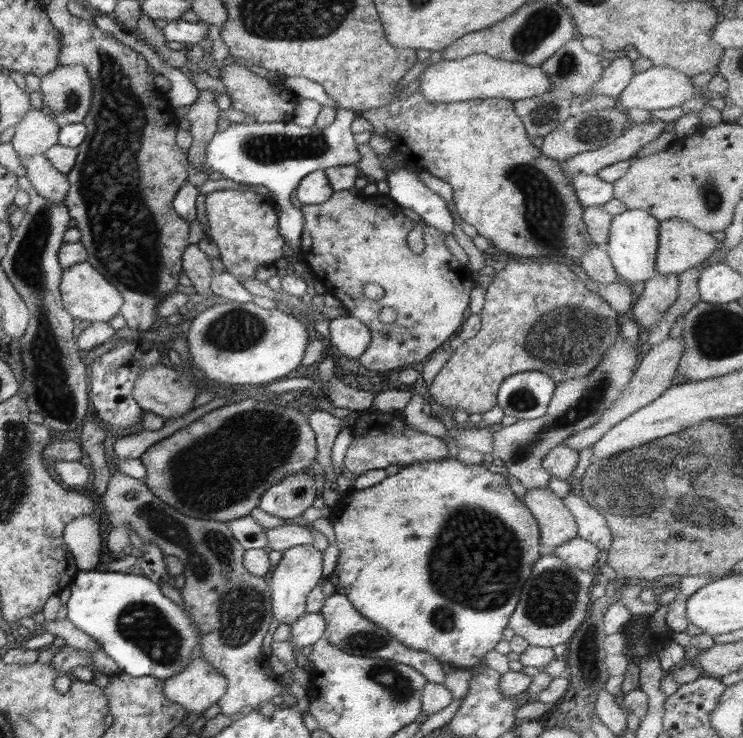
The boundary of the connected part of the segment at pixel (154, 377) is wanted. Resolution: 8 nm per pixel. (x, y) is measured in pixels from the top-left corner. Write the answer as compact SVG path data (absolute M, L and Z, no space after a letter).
M151 364L149 368L143 368L139 376L135 378L135 384L131 388L131 398L139 405L139 408L153 412L155 416L161 416L164 420L177 420L185 416L187 412L194 410L193 398L197 390L187 376L181 376L174 369L165 367L161 364Z

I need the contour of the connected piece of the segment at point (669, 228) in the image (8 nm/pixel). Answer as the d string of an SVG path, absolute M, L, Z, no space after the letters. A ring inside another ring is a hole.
M661 220L658 224L655 271L659 275L678 275L707 260L717 245L709 233L691 226L687 221Z

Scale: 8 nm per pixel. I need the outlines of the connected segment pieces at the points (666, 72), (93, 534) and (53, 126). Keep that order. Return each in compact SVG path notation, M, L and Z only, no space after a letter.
M652 66L631 77L629 84L617 96L617 106L622 111L627 109L641 109L646 111L663 110L679 107L684 101L690 100L691 96L700 94L697 87L691 87L691 79L683 73L663 66Z
M92 515L71 520L63 530L62 540L74 558L76 570L89 572L99 564L101 534L99 522Z
M30 108L15 126L10 140L14 152L20 159L40 156L57 142L60 125L40 110Z

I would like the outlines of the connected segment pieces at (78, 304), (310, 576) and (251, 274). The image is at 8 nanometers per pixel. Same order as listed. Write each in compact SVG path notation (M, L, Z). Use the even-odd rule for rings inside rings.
M89 263L74 264L62 270L59 292L63 308L69 316L90 324L107 323L118 314L119 307L123 304L122 296L115 286L111 286Z
M301 544L283 550L271 575L267 575L271 612L278 624L293 624L305 614L305 601L309 592L318 584L321 576L321 552L311 544Z
M252 188L244 191L234 189L212 191L206 195L204 206L207 226L209 226L207 238L219 249L220 260L225 272L231 274L240 283L243 282L243 278L255 278L255 268L272 265L282 255L286 255L286 243L279 235L277 213L275 213L273 204L271 204L270 199L255 193Z

